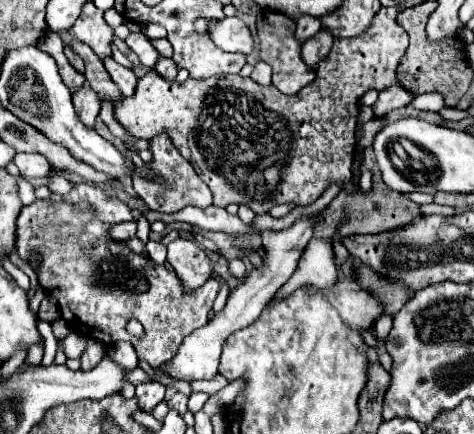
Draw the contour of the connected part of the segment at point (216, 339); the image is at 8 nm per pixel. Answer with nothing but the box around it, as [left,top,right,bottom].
[160,215,318,381]

